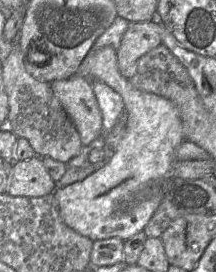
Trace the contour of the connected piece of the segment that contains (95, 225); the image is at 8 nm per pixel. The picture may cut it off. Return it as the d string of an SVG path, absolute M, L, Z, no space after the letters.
M105 46L94 51L89 63L90 76L115 90L122 98L124 112L127 116L125 133L117 148L106 164L99 170L87 176L84 180L75 182L53 192L58 204L59 213L64 223L93 241L110 237L127 240L143 231L159 207L167 191L175 180L173 165L177 161L175 152L185 140L182 122L176 105L167 98L153 93L138 90L130 81L123 77L117 65L117 50Z

